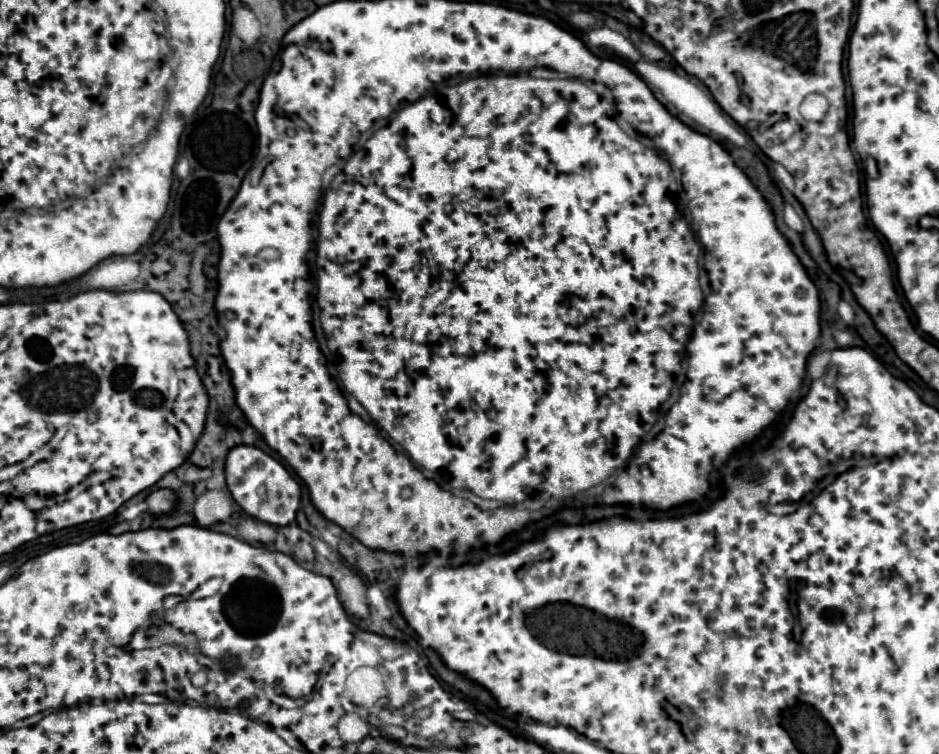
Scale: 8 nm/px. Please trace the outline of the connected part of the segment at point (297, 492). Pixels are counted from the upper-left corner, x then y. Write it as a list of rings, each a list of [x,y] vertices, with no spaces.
[[[237,446],[229,452],[225,462],[227,486],[235,502],[253,518],[271,526],[289,526],[295,522],[295,514],[301,504],[301,486],[289,474],[289,470],[255,446]]]

